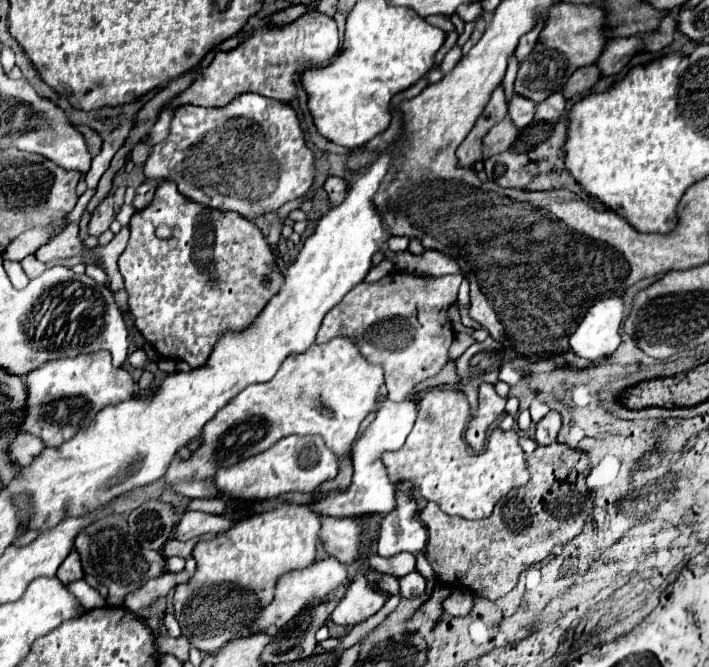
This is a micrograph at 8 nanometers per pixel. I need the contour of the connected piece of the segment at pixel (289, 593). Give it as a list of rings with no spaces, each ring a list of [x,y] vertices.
[[[328,557],[324,561],[318,561],[318,563],[312,563],[306,569],[286,573],[276,583],[276,591],[274,591],[272,603],[266,605],[262,609],[262,613],[258,613],[258,617],[254,619],[254,623],[250,625],[250,629],[254,633],[264,633],[270,627],[282,627],[282,625],[286,625],[292,617],[296,617],[306,607],[306,603],[310,603],[312,599],[324,599],[334,589],[338,589],[344,579],[346,579],[346,565],[342,565],[340,561],[334,561],[332,557]]]

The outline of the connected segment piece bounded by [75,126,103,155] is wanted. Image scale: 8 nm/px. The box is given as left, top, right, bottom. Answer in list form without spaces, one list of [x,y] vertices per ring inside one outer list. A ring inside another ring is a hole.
[[[75,126],[75,128],[84,136],[90,153],[93,155],[98,153],[103,142],[101,136],[87,126]]]

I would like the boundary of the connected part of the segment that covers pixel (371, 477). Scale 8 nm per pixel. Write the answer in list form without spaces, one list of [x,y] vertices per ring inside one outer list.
[[[406,399],[400,403],[394,401],[384,401],[382,409],[378,411],[374,423],[368,427],[368,431],[353,442],[352,461],[353,477],[352,485],[346,493],[340,491],[326,491],[326,493],[316,493],[314,499],[308,503],[308,507],[318,513],[318,515],[334,515],[334,517],[360,517],[364,513],[378,513],[386,515],[394,509],[394,485],[390,485],[386,467],[382,463],[382,453],[386,451],[398,451],[408,433],[412,431],[412,425],[416,421],[416,403]]]

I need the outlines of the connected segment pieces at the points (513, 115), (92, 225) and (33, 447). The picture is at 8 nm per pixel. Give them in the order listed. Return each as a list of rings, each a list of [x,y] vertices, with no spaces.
[[[514,95],[510,101],[508,101],[508,117],[512,119],[512,123],[522,129],[526,127],[530,121],[532,121],[532,115],[534,115],[534,103]]]
[[[118,187],[116,191],[110,191],[106,195],[106,199],[94,209],[94,213],[90,217],[90,223],[88,223],[88,233],[94,235],[94,237],[102,235],[110,227],[110,223],[114,221],[122,203],[124,203],[124,187]]]
[[[18,433],[8,445],[8,455],[16,467],[26,467],[42,449],[44,445],[38,441],[38,437],[30,437],[30,433]]]

